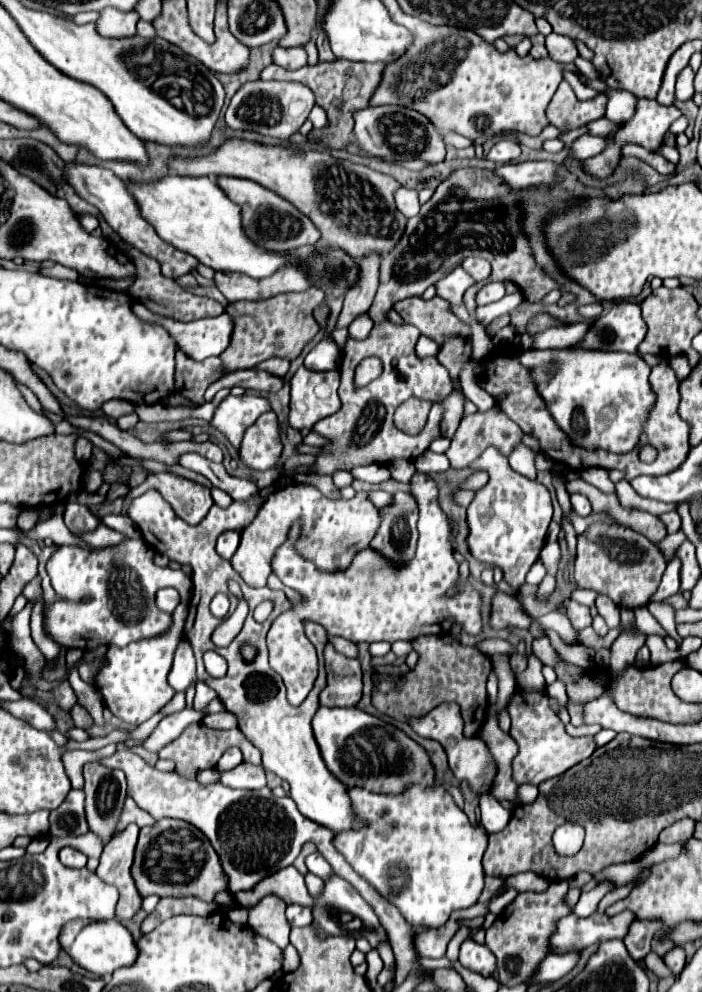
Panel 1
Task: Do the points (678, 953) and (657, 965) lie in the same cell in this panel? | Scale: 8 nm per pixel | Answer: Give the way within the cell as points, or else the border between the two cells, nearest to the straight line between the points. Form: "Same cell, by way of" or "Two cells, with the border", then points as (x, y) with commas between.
Two cells, with the border (663, 956), (666, 966), (668, 966), (668, 968), (672, 970), (675, 976)

